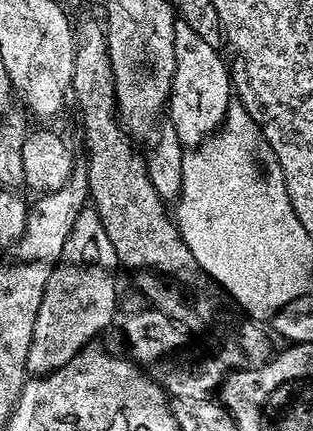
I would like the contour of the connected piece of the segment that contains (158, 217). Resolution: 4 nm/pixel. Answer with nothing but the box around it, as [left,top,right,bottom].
[71,20,273,368]

